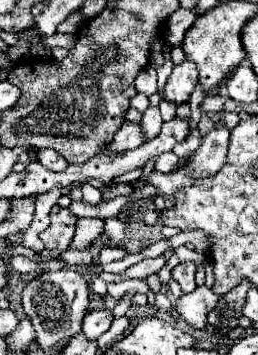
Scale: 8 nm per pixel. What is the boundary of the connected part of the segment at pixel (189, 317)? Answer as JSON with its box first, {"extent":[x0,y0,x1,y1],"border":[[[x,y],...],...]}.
{"extent":[176,286,218,330],"border":[[[198,286],[194,292],[188,294],[180,294],[176,298],[176,314],[190,326],[196,330],[204,330],[206,328],[206,316],[210,310],[214,310],[218,304],[218,296],[212,292],[212,288],[206,286]]]}

